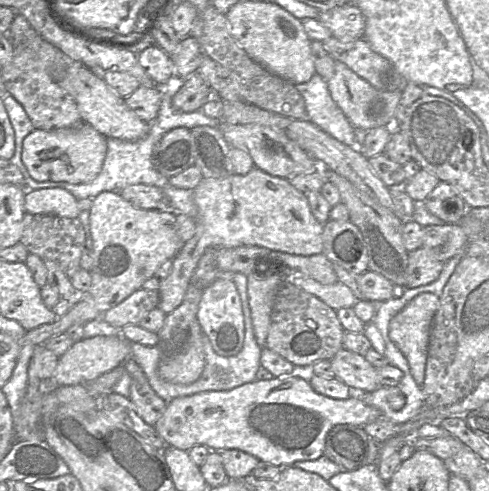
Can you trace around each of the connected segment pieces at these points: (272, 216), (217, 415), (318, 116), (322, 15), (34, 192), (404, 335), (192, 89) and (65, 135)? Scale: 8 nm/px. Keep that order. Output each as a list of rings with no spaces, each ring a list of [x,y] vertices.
[[[254,166],[245,175],[232,173],[220,178],[202,178],[193,189],[193,199],[197,208],[195,233],[172,259],[172,268],[168,276],[159,281],[158,307],[166,314],[181,304],[191,277],[207,248],[234,248],[248,245],[295,255],[309,256],[322,253],[323,224],[311,213],[306,194],[296,189],[286,178],[270,175]]]
[[[300,376],[254,380],[228,391],[205,391],[175,398],[167,403],[164,414],[154,427],[166,445],[177,449],[189,451],[196,445],[214,451],[237,449],[256,457],[259,461],[285,468],[298,461],[312,461],[324,455],[327,434],[334,426],[350,424],[363,427],[382,416],[378,409],[354,396],[358,392],[365,391],[351,387],[349,398],[334,399],[317,393],[309,382]]]
[[[318,74],[294,85],[305,102],[307,120],[341,143],[357,147],[354,128],[330,96],[327,82]]]
[[[352,3],[319,11],[316,19],[331,31],[340,41],[362,39],[365,32],[365,17],[361,10]]]
[[[64,188],[25,189],[25,213],[78,217],[77,199]]]
[[[424,292],[414,297],[390,321],[389,338],[406,358],[416,384],[422,385],[429,333],[439,297]]]
[[[198,74],[186,78],[172,97],[172,106],[180,112],[193,112],[202,107],[211,97],[216,96],[210,86]]]
[[[83,122],[71,128],[34,129],[23,141],[21,158],[29,175],[36,181],[80,184],[93,180],[99,174],[106,154],[107,137]]]

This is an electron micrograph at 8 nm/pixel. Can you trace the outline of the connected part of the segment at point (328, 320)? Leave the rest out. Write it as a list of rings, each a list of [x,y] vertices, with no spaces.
[[[284,280],[276,292],[265,347],[295,367],[309,367],[318,360],[331,360],[343,347],[344,329],[337,313],[315,295]]]

